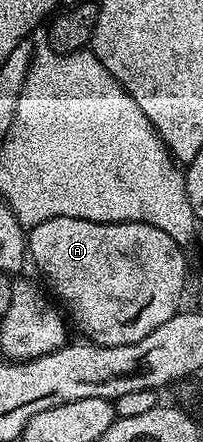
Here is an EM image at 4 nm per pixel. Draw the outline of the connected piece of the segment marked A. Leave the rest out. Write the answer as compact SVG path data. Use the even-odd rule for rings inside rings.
M56 216L28 230L29 261L46 277L49 293L66 305L64 310L73 329L78 329L82 333L79 335L95 346L136 344L136 340L144 340L144 336L156 332L164 320L179 313L181 306L178 305L186 290L186 253L168 232L143 222L93 222Z

